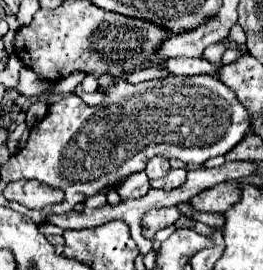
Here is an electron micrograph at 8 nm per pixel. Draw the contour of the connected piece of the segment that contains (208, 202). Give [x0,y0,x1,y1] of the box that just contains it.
[188,181,240,213]

